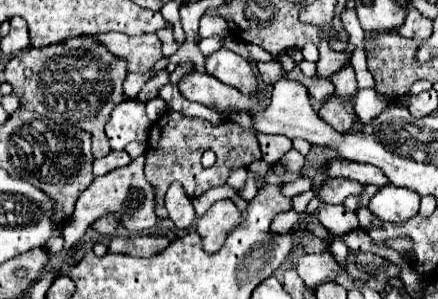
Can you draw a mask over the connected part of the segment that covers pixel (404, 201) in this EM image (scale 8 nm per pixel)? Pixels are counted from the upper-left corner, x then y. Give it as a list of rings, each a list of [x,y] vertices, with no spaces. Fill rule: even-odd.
[[[386,184],[370,200],[368,208],[378,220],[400,224],[416,216],[418,206],[420,206],[418,192],[412,192],[410,188],[396,188],[392,184]]]

